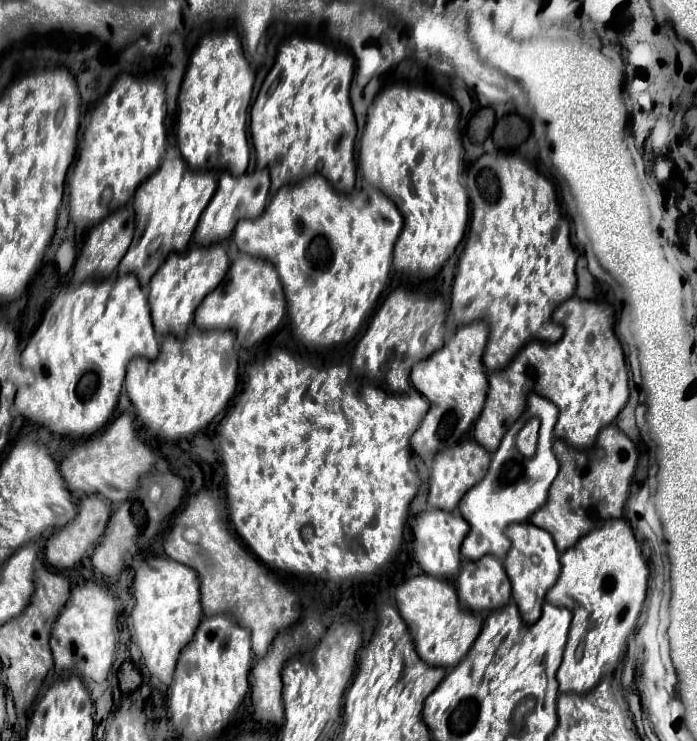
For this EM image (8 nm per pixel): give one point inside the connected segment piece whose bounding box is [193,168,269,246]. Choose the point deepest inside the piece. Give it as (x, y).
(245, 196)

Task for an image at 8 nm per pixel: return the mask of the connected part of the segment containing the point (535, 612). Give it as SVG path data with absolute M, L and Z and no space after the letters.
M531 522L507 526L507 538L511 538L511 550L507 552L503 564L505 564L507 576L511 580L511 586L513 586L513 600L519 606L523 622L535 624L541 616L541 606L545 602L545 594L559 576L559 570L561 570L559 552L553 544L551 534L547 534L547 530L541 530Z

